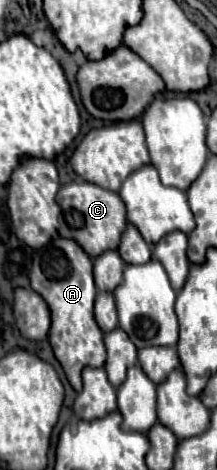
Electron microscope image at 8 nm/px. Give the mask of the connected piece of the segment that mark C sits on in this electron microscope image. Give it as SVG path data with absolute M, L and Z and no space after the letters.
M69 182L63 184L57 192L55 202L61 208L59 234L63 238L73 238L91 258L97 258L105 250L117 250L121 234L127 224L125 204L117 192L105 190L91 182Z

